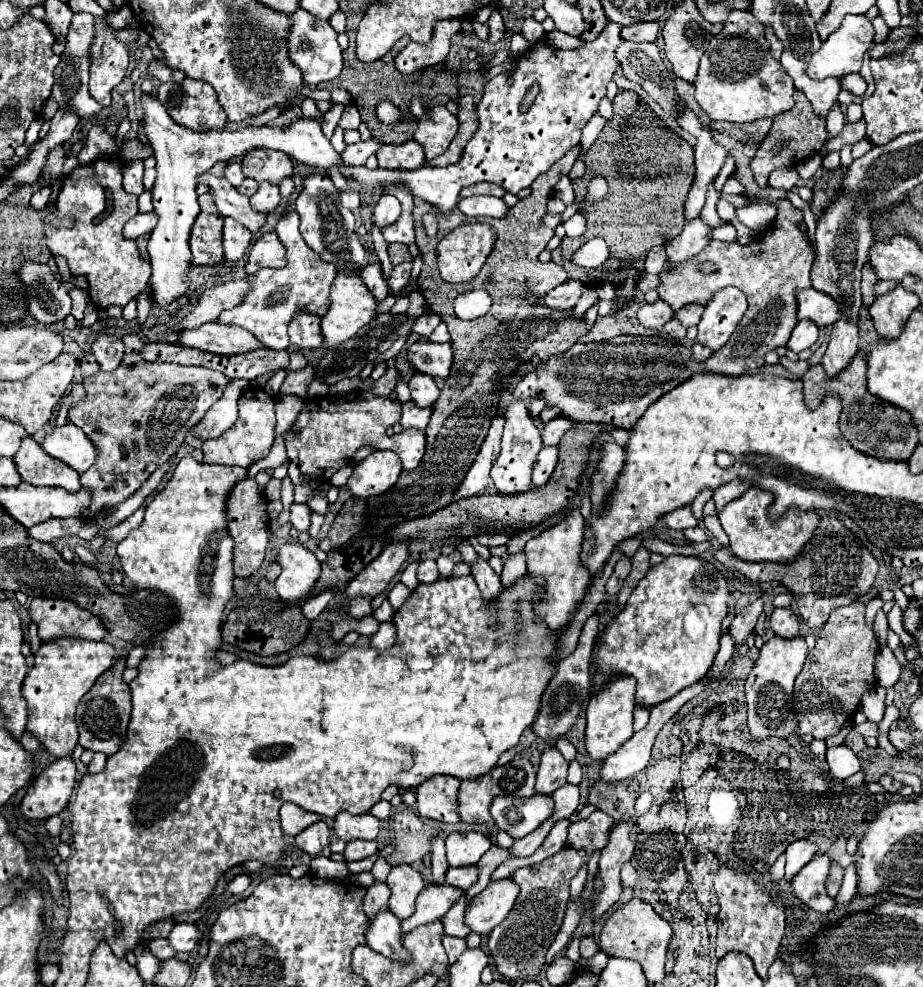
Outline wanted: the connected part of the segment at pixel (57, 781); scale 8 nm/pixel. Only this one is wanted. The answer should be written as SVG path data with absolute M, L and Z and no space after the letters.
M62 757L56 763L48 765L28 787L20 811L28 819L48 819L52 815L58 815L74 789L74 775L76 767L72 763L72 757Z

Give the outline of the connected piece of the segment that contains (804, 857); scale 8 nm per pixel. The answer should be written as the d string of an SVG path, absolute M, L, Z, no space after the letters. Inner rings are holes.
M802 839L802 841L794 841L788 845L786 849L786 881L792 879L814 855L818 853L818 845L808 841L808 839Z

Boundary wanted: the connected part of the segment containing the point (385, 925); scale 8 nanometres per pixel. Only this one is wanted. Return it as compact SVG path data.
M382 911L372 923L366 933L368 947L382 953L384 957L392 961L410 961L408 951L402 945L402 929L400 929L400 919L392 911Z

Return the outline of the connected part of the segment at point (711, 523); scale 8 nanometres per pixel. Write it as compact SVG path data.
M712 499L704 505L704 511L702 511L702 513L704 513L704 515L702 515L702 521L704 521L706 529L708 529L708 531L718 539L718 543L720 543L722 547L728 547L728 535L724 533L722 525L720 525L718 511L716 511L716 507L714 507L714 501L712 501Z

